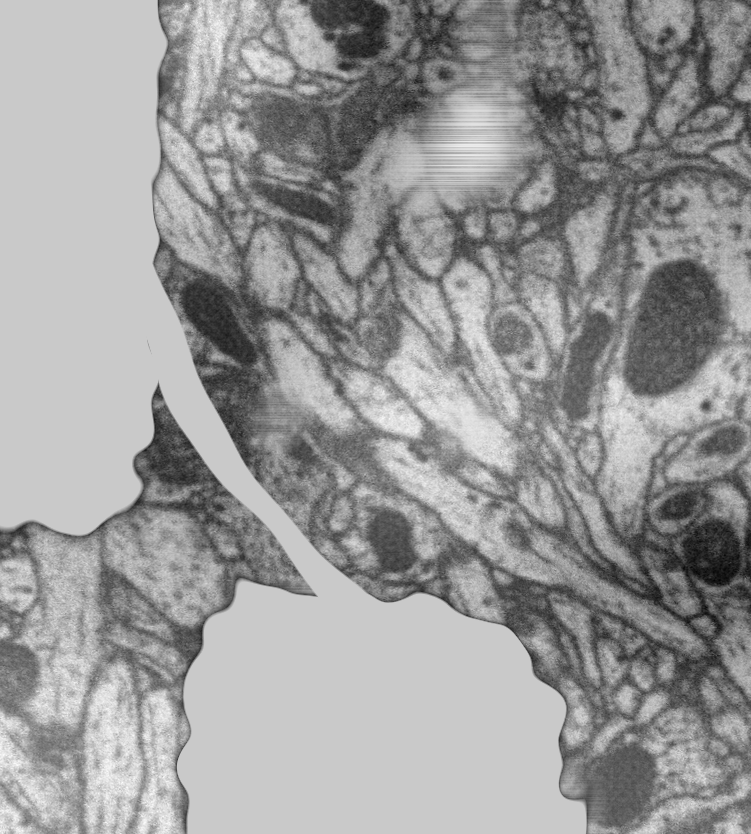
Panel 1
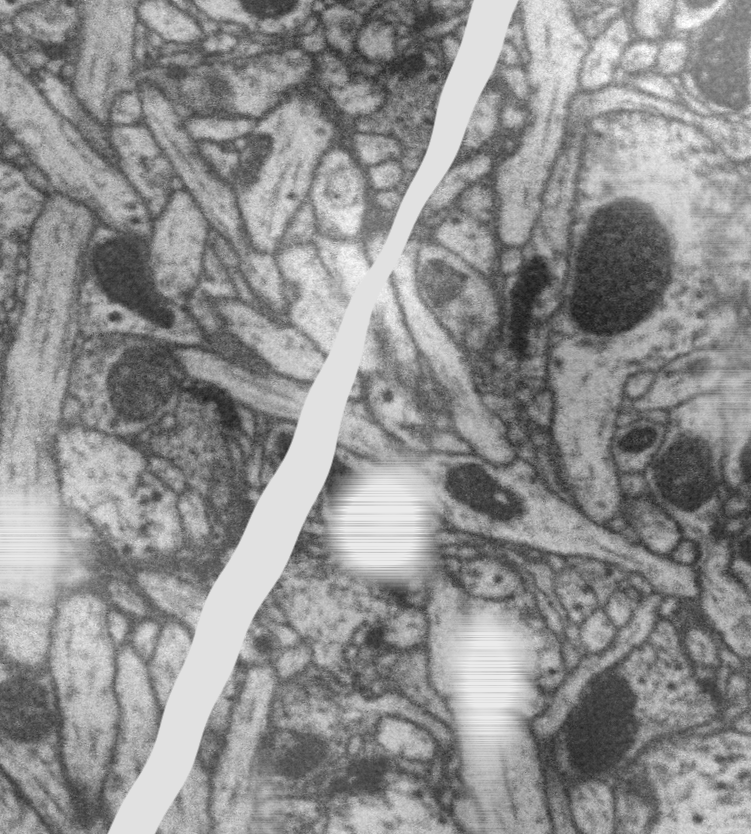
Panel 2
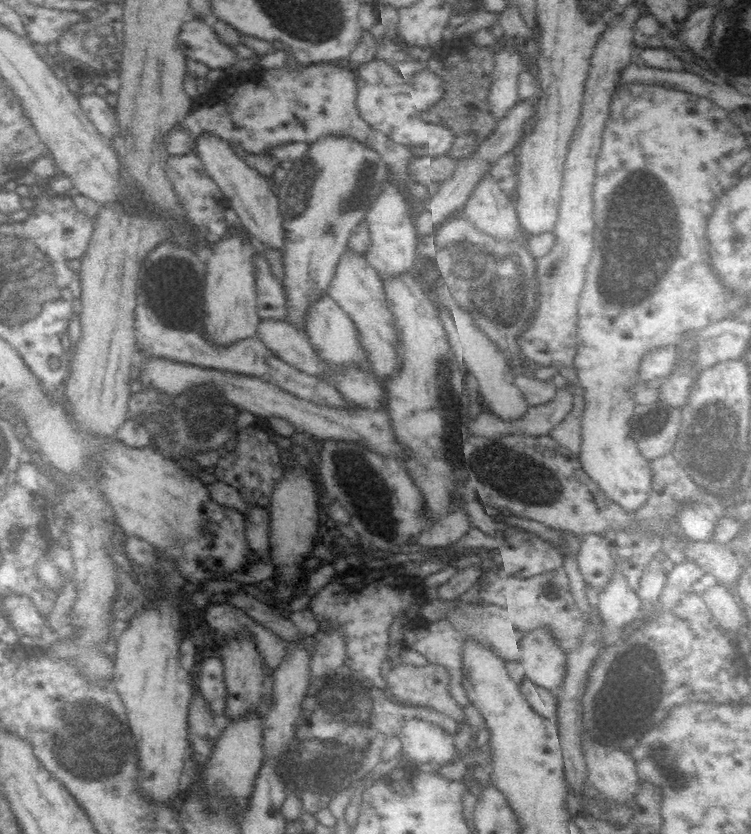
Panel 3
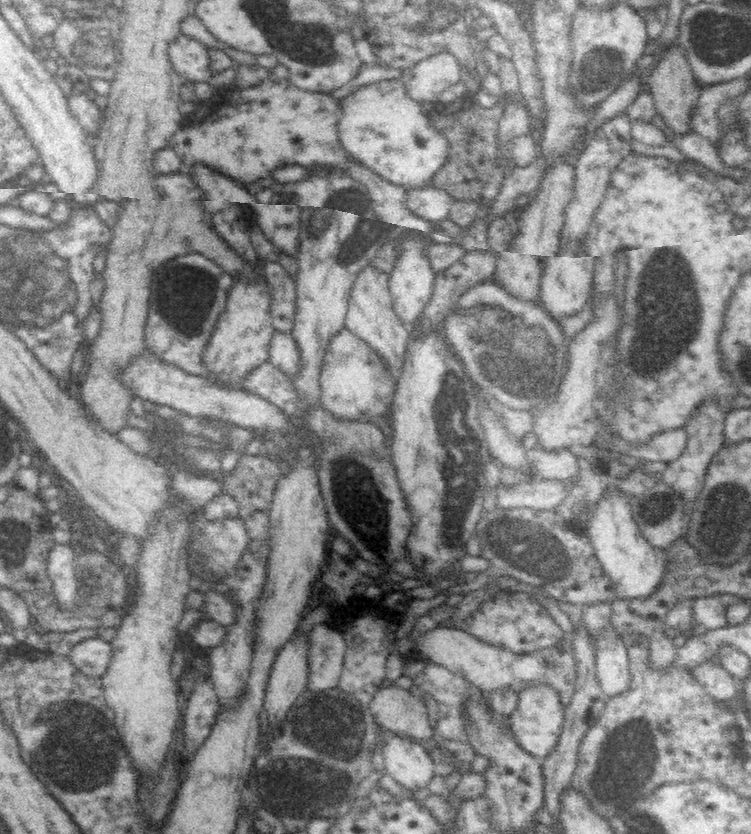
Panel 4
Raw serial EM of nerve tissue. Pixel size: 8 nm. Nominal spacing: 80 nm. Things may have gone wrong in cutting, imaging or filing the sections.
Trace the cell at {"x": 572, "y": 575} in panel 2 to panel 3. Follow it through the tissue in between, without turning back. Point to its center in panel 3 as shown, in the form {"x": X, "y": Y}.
{"x": 595, "y": 564}

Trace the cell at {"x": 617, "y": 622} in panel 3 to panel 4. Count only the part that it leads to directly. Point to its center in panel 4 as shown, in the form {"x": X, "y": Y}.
{"x": 614, "y": 675}

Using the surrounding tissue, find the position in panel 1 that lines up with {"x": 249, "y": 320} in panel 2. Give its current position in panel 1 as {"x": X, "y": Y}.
{"x": 337, "y": 365}

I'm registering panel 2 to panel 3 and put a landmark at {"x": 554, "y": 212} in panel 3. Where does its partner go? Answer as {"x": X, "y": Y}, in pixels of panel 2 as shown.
{"x": 532, "y": 233}

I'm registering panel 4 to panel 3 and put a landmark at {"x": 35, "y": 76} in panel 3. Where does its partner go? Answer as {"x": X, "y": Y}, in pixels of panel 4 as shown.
{"x": 28, "y": 78}

